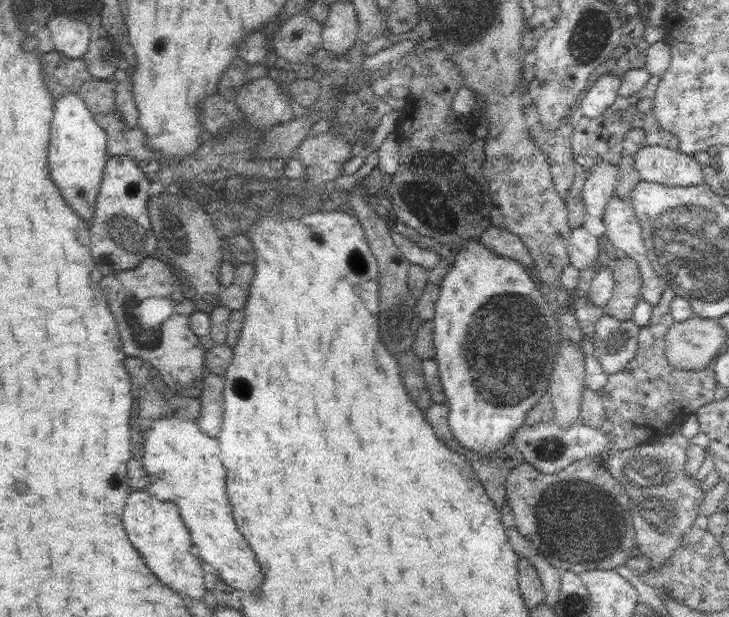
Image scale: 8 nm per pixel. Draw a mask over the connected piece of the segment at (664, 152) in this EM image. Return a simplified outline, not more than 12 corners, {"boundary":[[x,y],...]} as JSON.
{"boundary":[[643,146],[635,170],[645,182],[699,186],[703,168],[679,148]]}

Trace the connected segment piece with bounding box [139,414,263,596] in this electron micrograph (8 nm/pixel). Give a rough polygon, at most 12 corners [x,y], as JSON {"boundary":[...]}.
{"boundary":[[159,418],[139,454],[177,504],[199,560],[259,596],[261,568],[231,520],[219,446]]}

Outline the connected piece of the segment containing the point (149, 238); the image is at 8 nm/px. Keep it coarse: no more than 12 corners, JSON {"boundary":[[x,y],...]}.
{"boundary":[[133,154],[105,162],[89,226],[107,276],[157,250],[149,178]]}

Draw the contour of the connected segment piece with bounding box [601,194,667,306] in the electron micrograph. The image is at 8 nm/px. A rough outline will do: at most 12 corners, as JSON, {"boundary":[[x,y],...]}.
{"boundary":[[613,194],[603,240],[635,260],[641,298],[659,304],[667,282],[649,266],[633,206]]}

